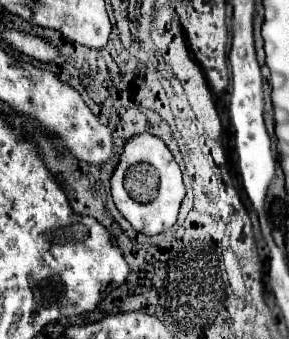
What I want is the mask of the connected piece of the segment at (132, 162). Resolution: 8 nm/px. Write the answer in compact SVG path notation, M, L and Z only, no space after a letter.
M147 132L129 138L109 182L117 210L137 232L155 236L175 224L185 196L185 186L181 180L181 168L161 138Z

